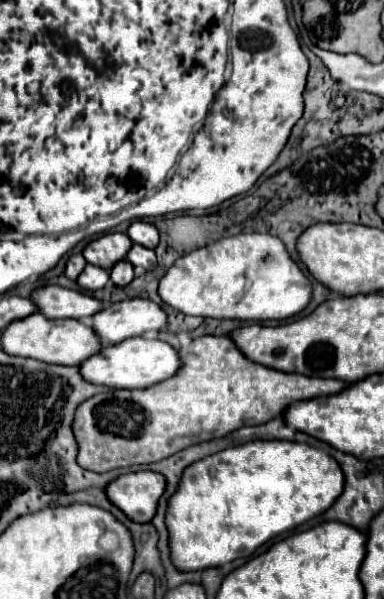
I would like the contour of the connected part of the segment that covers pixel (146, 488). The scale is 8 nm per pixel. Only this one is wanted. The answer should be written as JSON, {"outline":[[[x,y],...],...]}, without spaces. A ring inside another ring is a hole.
{"outline":[[[154,472],[124,474],[106,486],[106,498],[138,524],[150,522],[154,518],[162,492],[164,478]]]}

